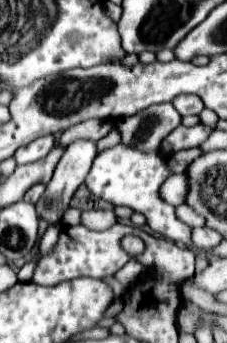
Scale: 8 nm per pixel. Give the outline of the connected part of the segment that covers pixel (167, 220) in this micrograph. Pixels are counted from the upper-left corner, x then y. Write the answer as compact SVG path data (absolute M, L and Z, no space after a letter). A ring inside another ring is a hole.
M115 145L115 147L111 147L111 149L107 149L107 151L103 151L95 157L91 173L87 175L85 183L95 197L105 199L105 181L113 181L113 205L131 207L133 211L145 215L147 225L155 233L159 233L159 235L163 235L171 241L181 241L183 245L187 245L190 249L197 249L191 243L191 227L181 223L175 217L175 207L169 207L169 203L165 203L157 195L157 189L169 177L169 169L167 169L165 161L167 159L161 157L159 153L143 153L143 151L133 151L133 147Z

